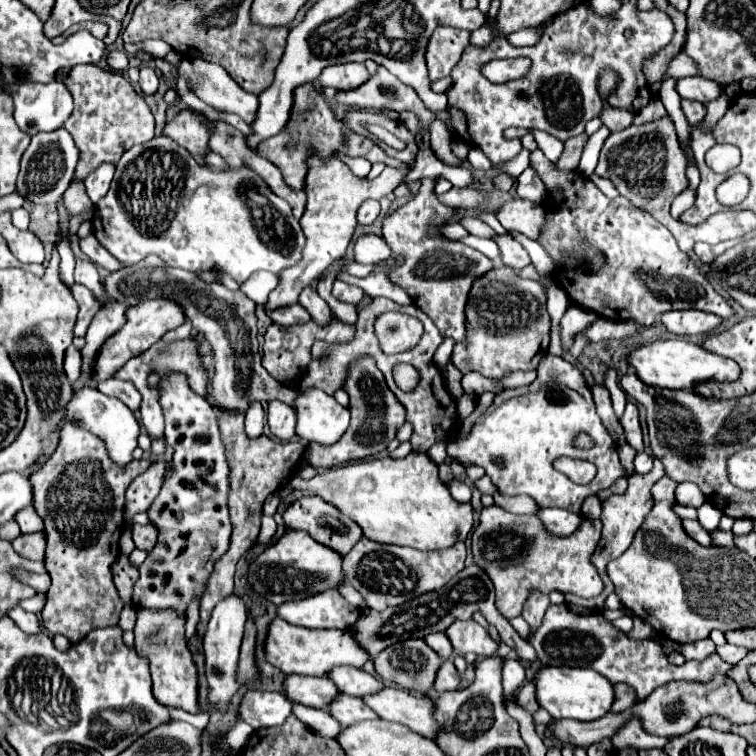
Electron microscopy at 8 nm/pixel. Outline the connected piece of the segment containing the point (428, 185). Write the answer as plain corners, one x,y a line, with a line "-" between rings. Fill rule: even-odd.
424,178
420,192
404,206
400,206
396,212
386,216
382,236
386,244
392,248
392,256
386,260
386,266
394,266
396,256
404,256
404,264
398,266
392,274
390,280
402,286
414,304
428,314
436,328
440,330
442,336
452,336
456,342
464,340
464,306
468,298
468,290
472,282
480,276
486,274
494,264
488,260
484,254
460,244
460,242
450,242
440,236
438,228
450,220
456,210
448,208
436,198
434,192
436,180

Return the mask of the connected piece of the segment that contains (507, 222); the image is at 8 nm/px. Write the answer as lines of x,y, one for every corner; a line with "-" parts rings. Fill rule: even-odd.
512,199
496,213
497,220
507,230
516,230
536,240
544,224
544,206
528,200

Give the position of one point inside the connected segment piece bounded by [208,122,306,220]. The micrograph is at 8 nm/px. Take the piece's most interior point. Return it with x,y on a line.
230,143

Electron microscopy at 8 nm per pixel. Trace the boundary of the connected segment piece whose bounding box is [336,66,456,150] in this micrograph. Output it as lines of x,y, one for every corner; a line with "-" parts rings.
380,66
380,70
378,70
376,76
372,76
368,82
364,82
364,86
358,86
356,90
348,90
348,92
342,90
342,92
336,94
336,98
338,102
342,102
342,104
346,104
346,106
356,106
356,108
414,112
414,114
418,116
418,120
420,120
420,130
418,130
418,134
416,134
416,144
418,144
420,150
428,150
428,148
430,148
430,124
432,124
434,120
442,120
442,122
446,124
446,130
450,132
450,138
456,138
454,128
448,126
448,120
450,120
448,110
444,110
444,112
432,112
432,110
428,110
428,108
424,106
424,102
418,98
416,90
412,90
410,86
404,86
396,76
388,74
388,70
384,70
382,66

